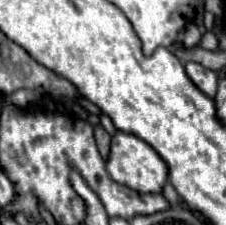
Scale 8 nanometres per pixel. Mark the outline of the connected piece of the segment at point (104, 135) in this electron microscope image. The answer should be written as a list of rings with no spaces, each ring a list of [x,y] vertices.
[[[101,125],[95,127],[95,141],[97,141],[97,149],[99,149],[101,157],[107,161],[107,157],[109,157],[109,141],[111,141],[111,135],[109,135]]]

